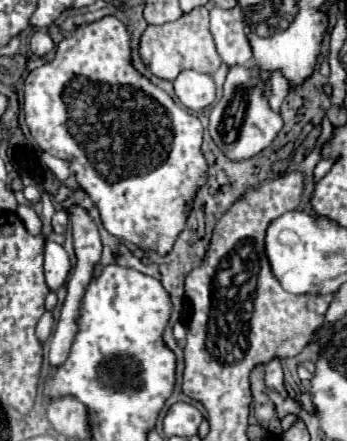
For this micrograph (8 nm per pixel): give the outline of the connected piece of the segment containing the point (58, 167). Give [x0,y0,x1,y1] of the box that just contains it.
[39,152,71,178]

